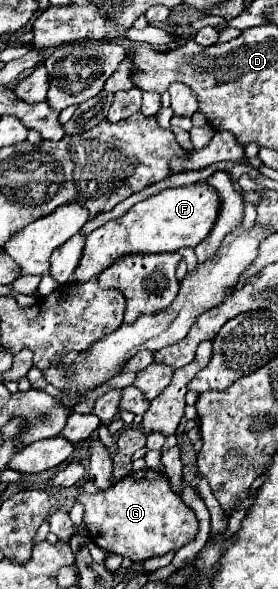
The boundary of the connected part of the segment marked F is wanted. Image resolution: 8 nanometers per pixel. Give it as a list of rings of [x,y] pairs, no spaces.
[[[196,182],[196,184],[190,184],[190,186],[182,186],[182,188],[166,188],[160,194],[154,194],[154,196],[134,204],[120,218],[114,218],[114,220],[106,222],[104,226],[96,228],[92,234],[88,234],[80,264],[78,264],[76,272],[72,274],[70,284],[82,284],[86,280],[98,278],[112,262],[116,262],[118,258],[122,258],[126,254],[162,254],[162,252],[176,252],[176,250],[180,250],[184,246],[194,248],[212,230],[216,214],[218,214],[218,196],[216,196],[216,190],[208,188],[206,182]]]

